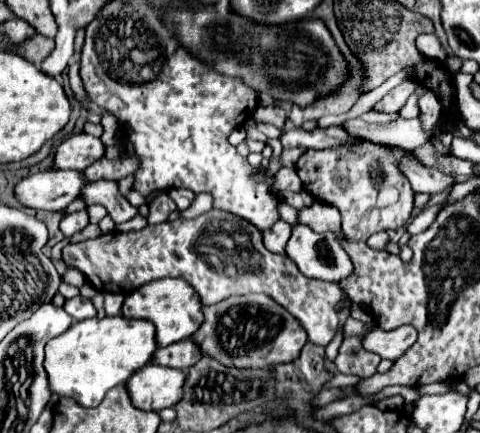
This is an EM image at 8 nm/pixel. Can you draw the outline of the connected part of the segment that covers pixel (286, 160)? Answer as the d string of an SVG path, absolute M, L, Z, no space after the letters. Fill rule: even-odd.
M292 148L292 150L284 150L284 152L282 152L282 158L280 158L282 166L290 166L290 168L294 168L302 152L306 152L306 148Z

